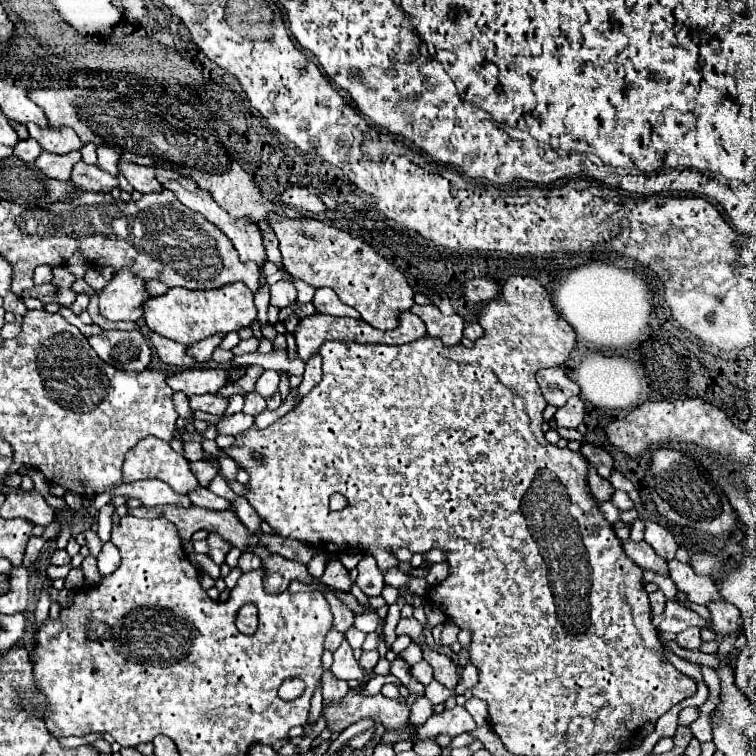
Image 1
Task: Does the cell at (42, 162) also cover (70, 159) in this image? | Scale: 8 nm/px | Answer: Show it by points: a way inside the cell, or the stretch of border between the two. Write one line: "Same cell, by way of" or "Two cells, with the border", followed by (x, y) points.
Same cell, by way of (56, 159)

